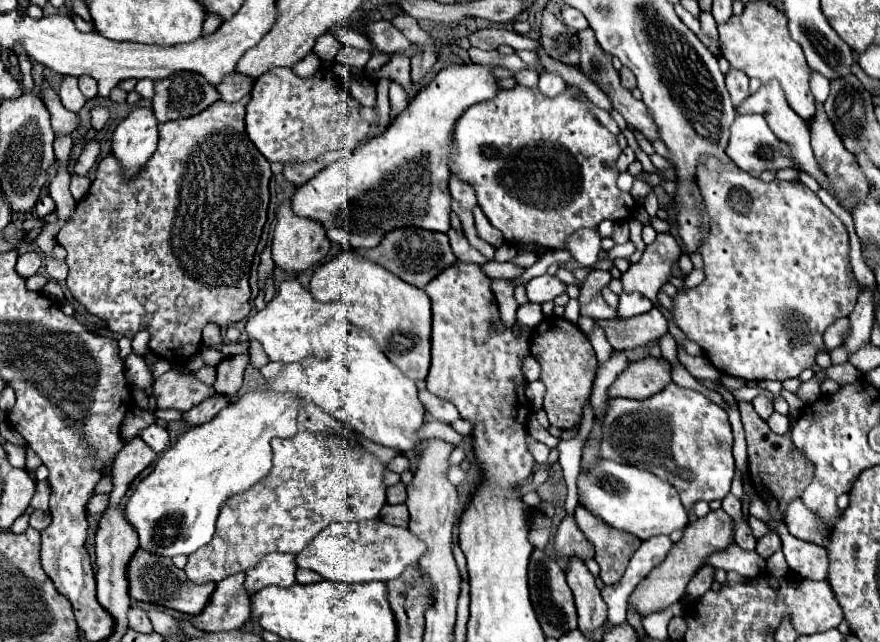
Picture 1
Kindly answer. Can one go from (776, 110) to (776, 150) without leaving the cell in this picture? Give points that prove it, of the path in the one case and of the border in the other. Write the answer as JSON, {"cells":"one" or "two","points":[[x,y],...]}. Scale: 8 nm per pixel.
{"cells":"two","points":[[737,114],[761,115],[768,124],[768,127],[774,132],[774,135],[779,140],[789,143],[792,157],[809,176],[816,179],[821,188]]}

